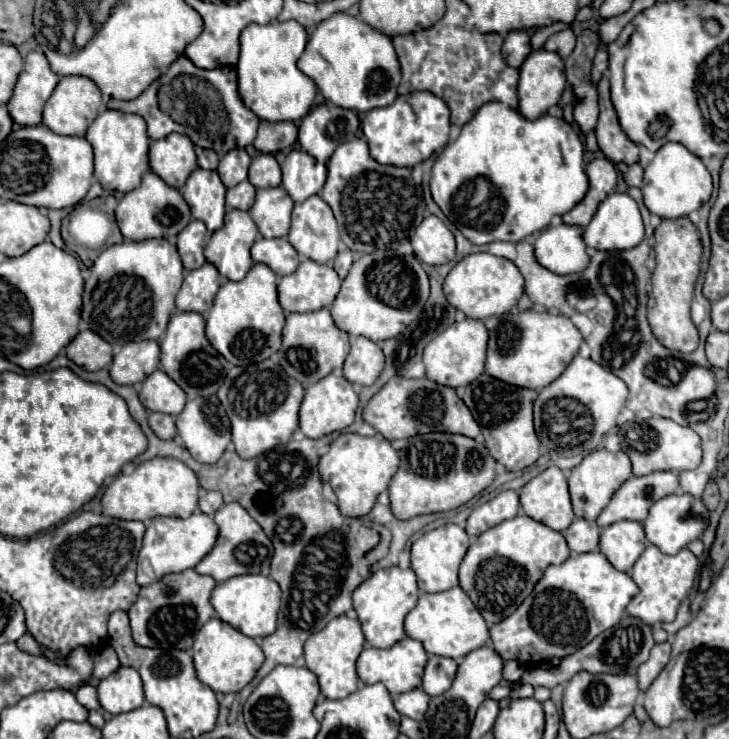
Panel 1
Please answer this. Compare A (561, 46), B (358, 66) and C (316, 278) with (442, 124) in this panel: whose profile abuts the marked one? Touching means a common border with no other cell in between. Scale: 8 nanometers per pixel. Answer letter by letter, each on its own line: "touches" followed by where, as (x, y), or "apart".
A: apart
B: touches (381, 106)
C: apart

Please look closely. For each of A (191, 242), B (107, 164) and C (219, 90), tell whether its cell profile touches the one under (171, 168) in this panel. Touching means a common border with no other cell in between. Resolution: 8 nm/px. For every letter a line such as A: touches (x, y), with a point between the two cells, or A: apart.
A: apart
B: touches (147, 155)
C: touches (180, 134)

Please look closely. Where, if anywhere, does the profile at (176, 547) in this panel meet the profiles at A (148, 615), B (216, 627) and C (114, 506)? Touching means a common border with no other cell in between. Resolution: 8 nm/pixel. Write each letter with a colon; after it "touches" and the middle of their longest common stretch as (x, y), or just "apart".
A: touches (166, 574)
B: apart
C: touches (171, 516)

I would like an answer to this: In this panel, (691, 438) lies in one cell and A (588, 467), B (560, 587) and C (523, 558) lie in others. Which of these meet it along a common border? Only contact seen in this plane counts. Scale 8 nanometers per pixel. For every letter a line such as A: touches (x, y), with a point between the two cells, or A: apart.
A: touches (630, 461)
B: apart
C: apart

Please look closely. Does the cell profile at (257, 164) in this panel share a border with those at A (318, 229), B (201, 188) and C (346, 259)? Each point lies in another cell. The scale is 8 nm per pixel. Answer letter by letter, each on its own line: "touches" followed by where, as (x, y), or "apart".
A: apart
B: apart
C: apart

